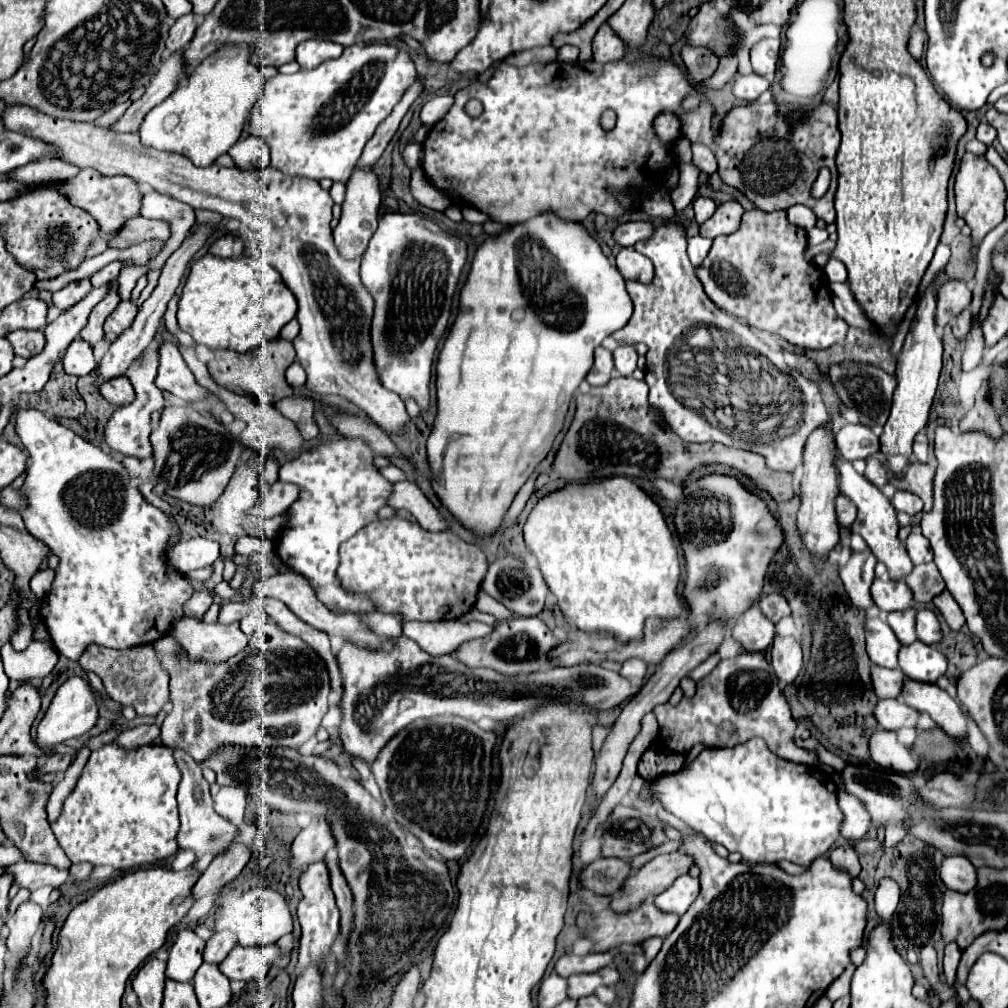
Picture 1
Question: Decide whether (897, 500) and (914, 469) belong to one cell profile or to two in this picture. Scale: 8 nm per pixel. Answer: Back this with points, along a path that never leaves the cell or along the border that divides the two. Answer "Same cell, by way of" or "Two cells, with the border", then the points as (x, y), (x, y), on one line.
Two cells, with the border (897, 489), (913, 492), (913, 494), (919, 496), (919, 498), (921, 498), (924, 504), (922, 513)

